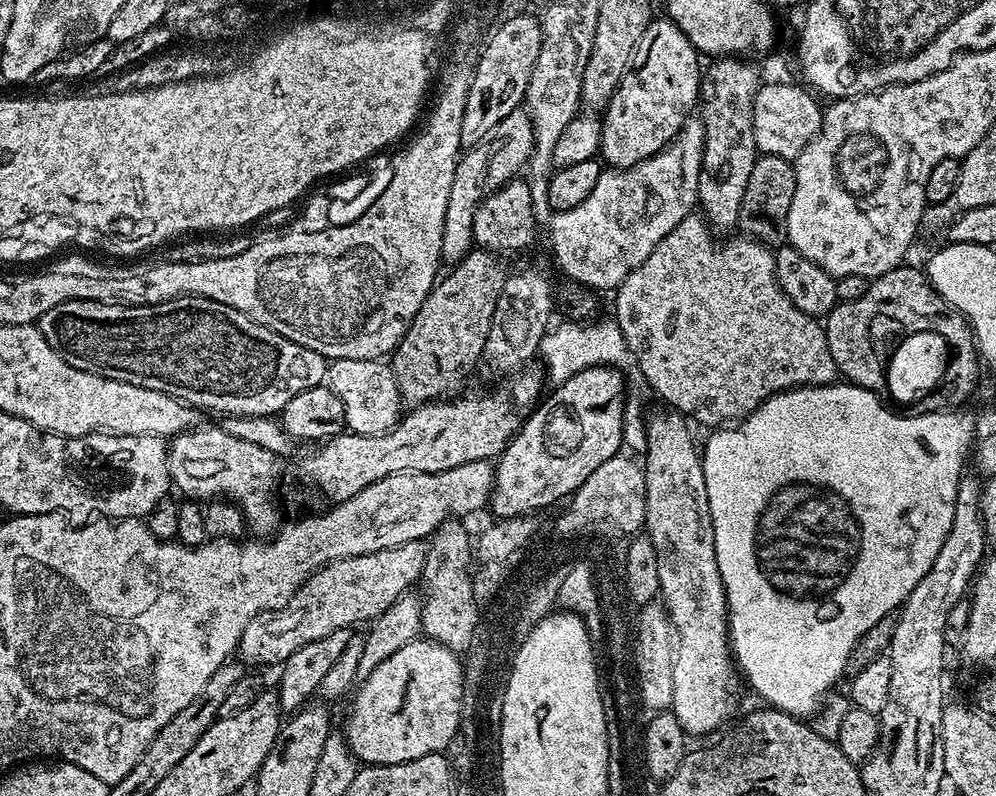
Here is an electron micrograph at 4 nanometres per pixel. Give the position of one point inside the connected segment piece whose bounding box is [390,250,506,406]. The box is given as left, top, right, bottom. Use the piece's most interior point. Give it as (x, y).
(447, 337)

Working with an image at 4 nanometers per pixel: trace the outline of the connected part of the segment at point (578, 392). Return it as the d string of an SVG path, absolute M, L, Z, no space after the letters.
M599 364L598 366L594 366L593 368L587 368L586 370L582 370L578 374L574 374L569 378L564 384L558 384L555 385L551 390L541 399L540 403L536 405L535 408L532 409L532 415L528 417L527 420L524 421L524 425L521 426L521 428L516 432L516 435L512 437L512 440L510 441L507 446L504 447L503 452L500 453L498 459L495 461L494 464L494 485L492 487L492 499L490 501L490 512L493 512L493 517L496 518L503 518L505 516L530 516L536 513L539 513L539 508L548 508L551 506L551 504L556 504L559 502L559 500L564 500L567 498L568 495L571 494L571 492L578 493L583 489L584 483L586 482L586 478L590 478L590 474L594 474L594 470L598 470L598 466L602 466L602 462L606 462L610 458L614 458L622 448L622 445L624 444L624 406L626 403L626 397L624 397L624 376L625 373L623 371L620 371L617 368L609 368L606 364Z

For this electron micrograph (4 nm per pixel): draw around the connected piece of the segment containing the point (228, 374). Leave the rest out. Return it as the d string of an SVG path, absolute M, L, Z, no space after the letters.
M179 296L170 302L151 304L150 306L103 304L100 300L71 300L70 302L62 302L62 306L54 306L54 310L46 310L46 314L42 314L42 318L38 321L38 327L41 334L46 338L46 342L50 342L50 346L54 346L54 350L58 350L62 359L70 362L70 366L74 366L78 370L86 370L90 374L98 374L118 382L130 382L134 386L146 386L150 390L162 390L174 398L183 400L185 404L191 404L197 410L209 408L212 412L224 412L225 417L275 417L284 411L286 402L290 402L290 398L294 398L294 394L302 394L302 390L321 387L328 375L329 361L322 354L318 354L314 350L306 350L306 346L298 346L298 342L290 342L290 338L246 318L246 314L242 314L222 302L214 302L210 298L202 298L201 296Z

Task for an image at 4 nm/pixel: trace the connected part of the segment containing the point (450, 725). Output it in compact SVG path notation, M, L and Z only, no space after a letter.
M426 638L411 640L409 644L402 646L402 650L398 650L398 654L390 654L386 662L382 662L359 681L351 697L353 700L352 709L348 712L348 725L342 729L348 749L364 766L401 764L414 758L422 758L426 754L443 753L459 730L456 704L461 690L462 677L456 660L452 660L448 652L436 648Z

